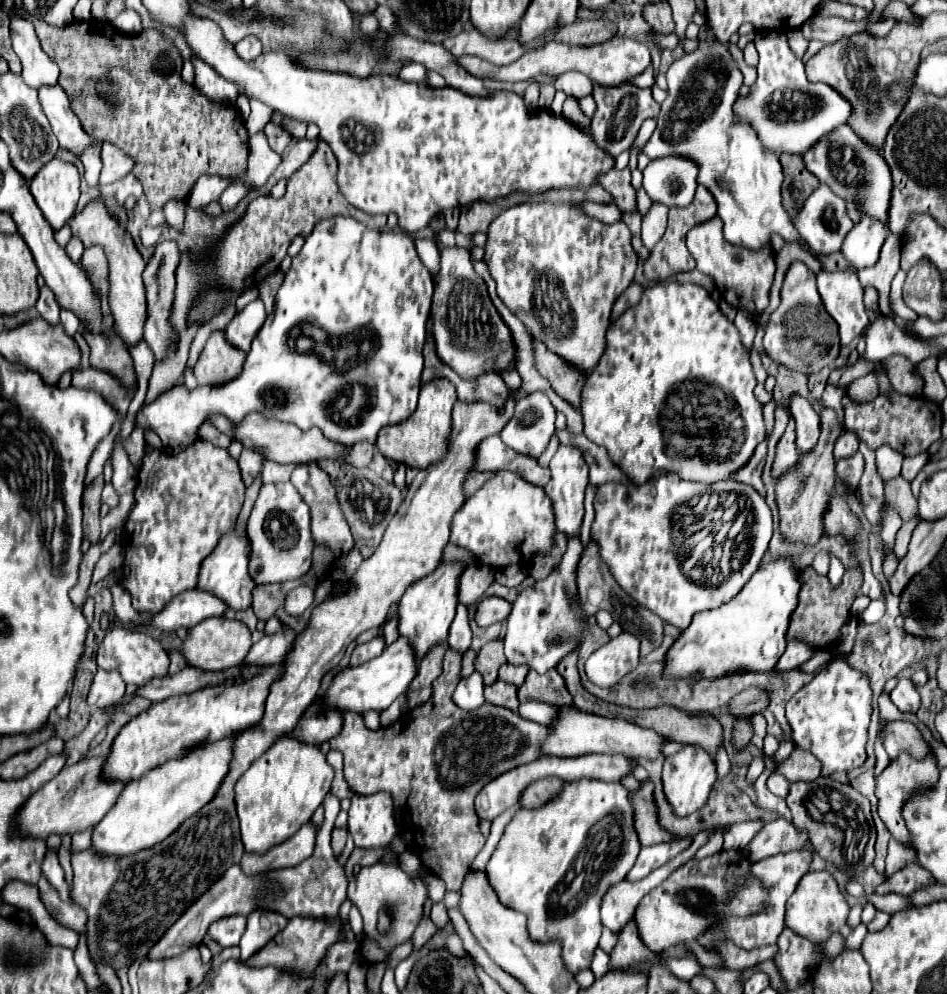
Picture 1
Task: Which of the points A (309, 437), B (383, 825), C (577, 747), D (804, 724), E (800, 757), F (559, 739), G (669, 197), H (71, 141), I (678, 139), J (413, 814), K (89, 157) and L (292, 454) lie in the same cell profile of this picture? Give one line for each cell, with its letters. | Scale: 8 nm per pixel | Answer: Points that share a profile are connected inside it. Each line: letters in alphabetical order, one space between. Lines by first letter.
A L
B
C F
D
E
G
H
I
J
K

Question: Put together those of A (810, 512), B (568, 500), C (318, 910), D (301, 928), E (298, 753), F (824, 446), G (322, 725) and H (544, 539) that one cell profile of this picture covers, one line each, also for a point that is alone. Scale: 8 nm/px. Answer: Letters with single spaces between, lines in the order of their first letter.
A F
B
C
D
E
G
H

